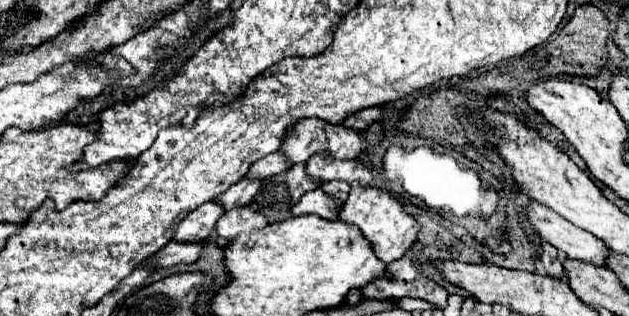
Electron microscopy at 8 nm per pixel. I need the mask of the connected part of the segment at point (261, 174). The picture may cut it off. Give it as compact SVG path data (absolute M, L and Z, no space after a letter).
M272 152L270 156L264 156L260 158L256 164L252 164L250 172L248 172L248 178L268 178L268 176L274 176L274 174L280 174L280 172L286 172L288 170L288 158L284 156L284 152Z

